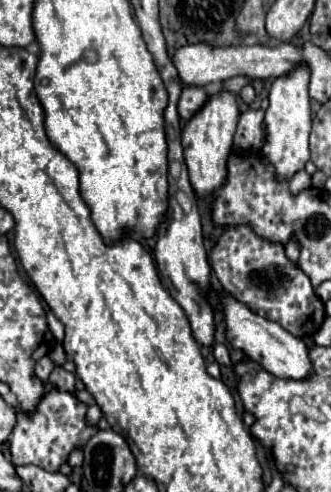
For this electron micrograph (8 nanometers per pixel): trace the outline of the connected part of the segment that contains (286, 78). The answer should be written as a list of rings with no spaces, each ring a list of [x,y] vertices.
[[[298,63],[286,75],[274,79],[270,95],[268,95],[270,105],[264,117],[266,141],[262,145],[262,155],[276,167],[278,177],[284,177],[284,179],[290,179],[310,159],[308,135],[312,127],[312,109],[310,109],[308,81],[310,81],[308,63]]]

